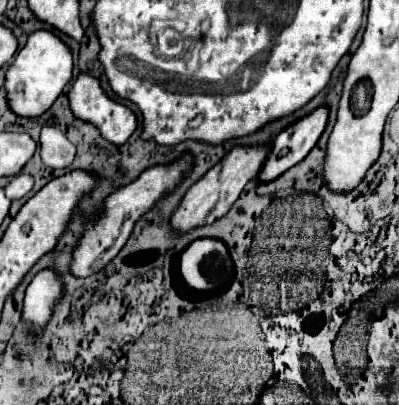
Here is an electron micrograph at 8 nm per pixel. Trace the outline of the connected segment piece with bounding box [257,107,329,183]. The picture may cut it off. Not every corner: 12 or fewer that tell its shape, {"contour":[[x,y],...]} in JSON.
{"contour":[[327,107],[273,139],[257,175],[275,181],[303,161],[327,125]]}

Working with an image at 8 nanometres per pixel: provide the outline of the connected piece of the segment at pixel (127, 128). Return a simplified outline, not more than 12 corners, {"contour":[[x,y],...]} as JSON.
{"contour":[[91,75],[69,89],[77,119],[123,145],[137,127],[133,111],[103,93]]}

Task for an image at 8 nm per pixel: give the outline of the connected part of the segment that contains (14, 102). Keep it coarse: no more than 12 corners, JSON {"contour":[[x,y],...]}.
{"contour":[[53,33],[27,37],[5,71],[9,109],[41,117],[71,81]]}

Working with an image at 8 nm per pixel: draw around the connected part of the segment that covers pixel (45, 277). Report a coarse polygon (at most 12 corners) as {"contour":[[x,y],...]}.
{"contour":[[55,271],[35,275],[25,293],[23,321],[41,331],[61,297]]}

